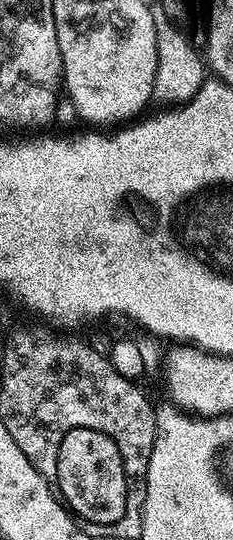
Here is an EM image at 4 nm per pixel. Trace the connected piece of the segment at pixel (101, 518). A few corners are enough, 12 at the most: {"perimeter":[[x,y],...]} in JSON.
{"perimeter":[[73,432],[54,488],[76,521],[127,518],[129,462],[113,438]]}

